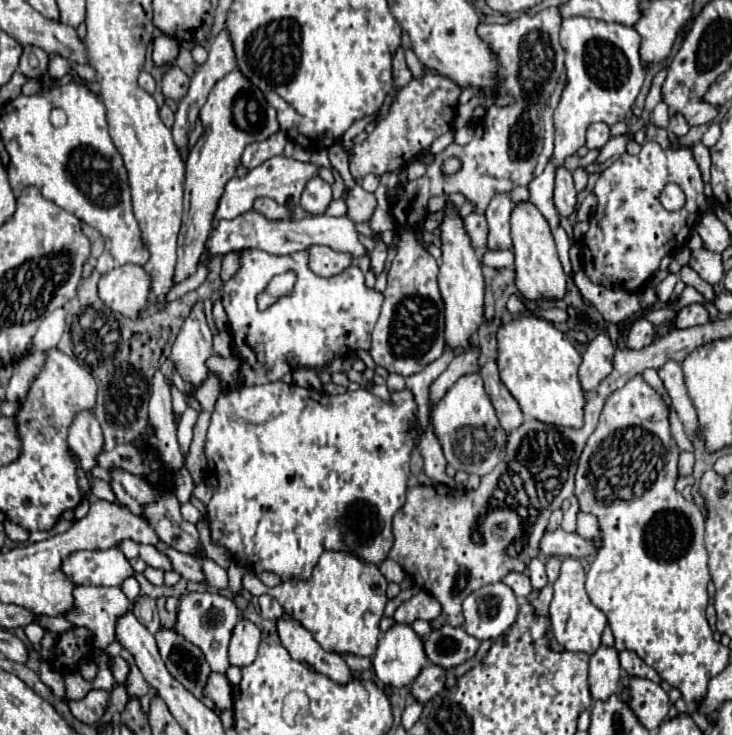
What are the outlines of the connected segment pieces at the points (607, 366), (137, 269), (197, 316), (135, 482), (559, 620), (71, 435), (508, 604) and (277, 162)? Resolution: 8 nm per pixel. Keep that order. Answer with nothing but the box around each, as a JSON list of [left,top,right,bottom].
[[580,334,616,390],[98,264,150,318],[172,302,212,386],[108,468,200,554],[550,558,606,654],[68,410,104,472],[464,584,518,640],[214,156,318,220]]

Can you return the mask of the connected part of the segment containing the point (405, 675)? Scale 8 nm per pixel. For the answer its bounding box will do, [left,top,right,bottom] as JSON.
[372,624,426,688]

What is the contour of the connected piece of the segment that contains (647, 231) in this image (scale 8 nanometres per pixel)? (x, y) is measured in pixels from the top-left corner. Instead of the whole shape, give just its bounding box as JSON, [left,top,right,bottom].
[582,142,708,290]

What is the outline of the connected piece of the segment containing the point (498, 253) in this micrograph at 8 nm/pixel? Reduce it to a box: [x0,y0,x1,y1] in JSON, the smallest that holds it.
[482,250,514,268]

